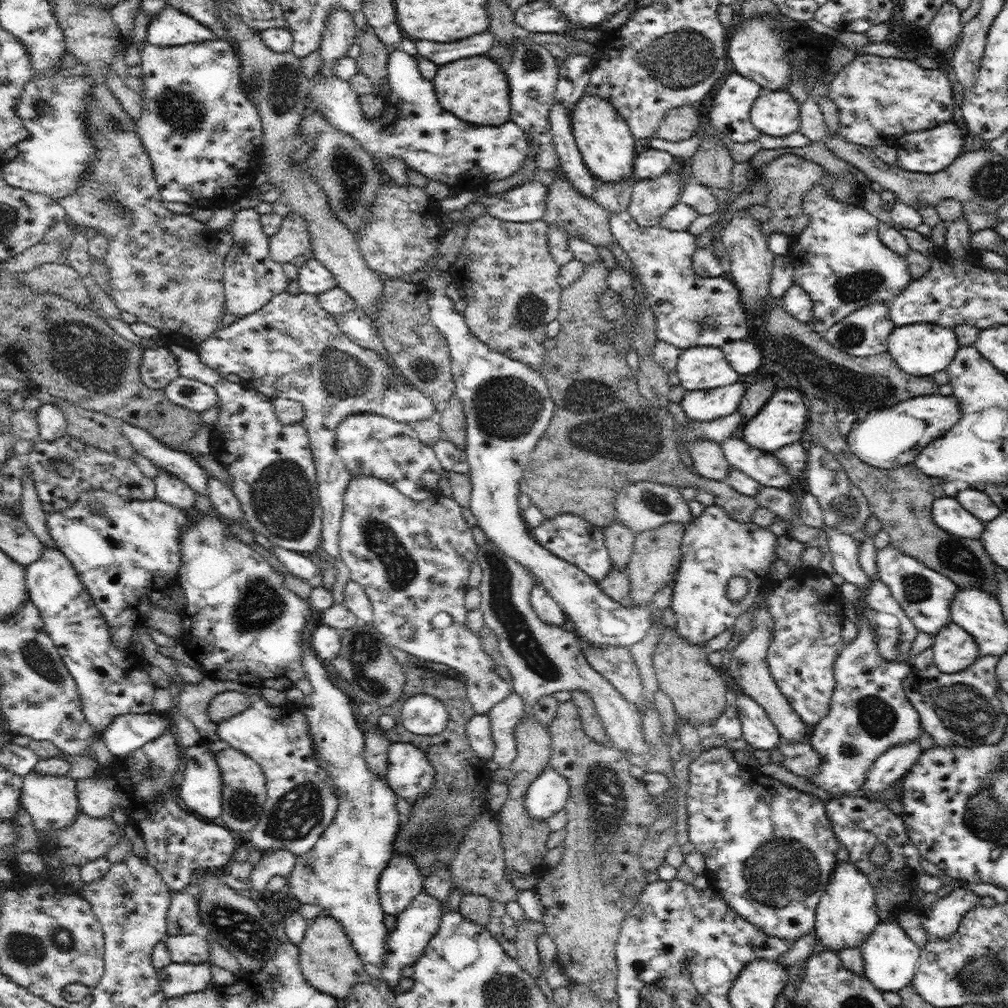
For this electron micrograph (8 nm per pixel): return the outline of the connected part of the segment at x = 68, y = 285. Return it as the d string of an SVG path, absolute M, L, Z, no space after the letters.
M47 263L24 273L24 276L18 275L18 278L26 287L34 288L35 292L52 291L90 309L88 304L92 300L83 278L69 264Z

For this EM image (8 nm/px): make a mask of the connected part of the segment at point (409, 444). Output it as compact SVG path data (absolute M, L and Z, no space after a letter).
M356 413L342 419L336 427L334 446L351 477L372 475L381 478L416 502L441 492L438 479L444 471L442 465L433 448L426 446L408 423L381 414Z

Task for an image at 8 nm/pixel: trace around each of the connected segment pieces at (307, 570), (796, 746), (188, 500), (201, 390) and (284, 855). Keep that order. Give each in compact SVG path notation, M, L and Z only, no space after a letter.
M272 545L269 549L284 566L286 570L294 576L299 576L303 580L306 580L308 587L318 587L323 584L323 565L321 561L310 555L304 556L302 553L295 550L286 550L282 547L276 547Z
M781 739L777 750L783 755L782 764L796 776L809 780L814 773L818 773L821 761L808 742Z
M159 468L155 482L156 497L160 500L191 514L195 511L196 492L188 486L186 481L178 478L174 473Z
M180 376L164 388L166 396L177 405L183 406L191 411L204 412L219 402L217 392L214 388L207 386L204 382Z
M289 851L265 852L260 863L250 873L251 888L264 892L270 878L276 875L288 877L295 863L296 858Z

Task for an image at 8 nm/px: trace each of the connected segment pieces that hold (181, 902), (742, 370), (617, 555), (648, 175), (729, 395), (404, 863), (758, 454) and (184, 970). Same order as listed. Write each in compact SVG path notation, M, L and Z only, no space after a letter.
M188 888L174 891L167 914L167 935L192 934L201 924L198 910L198 896L193 896Z
M745 340L732 341L721 346L731 368L739 375L752 375L762 364L760 347Z
M618 520L605 527L603 533L611 563L618 570L626 571L634 546L635 533L628 526L622 526Z
M652 147L639 149L634 159L634 176L644 179L655 179L673 169L677 159L667 151Z
M735 383L729 386L718 386L714 389L687 391L680 400L680 406L686 416L698 421L713 421L728 417L738 409L746 385Z
M394 854L378 881L379 901L384 914L398 916L424 888L424 878L411 856Z
M739 435L726 438L721 447L732 469L745 472L762 486L786 489L792 484L792 474L773 453L750 446Z
M172 961L166 968L157 970L165 999L204 990L213 979L210 966L209 962L178 964Z

